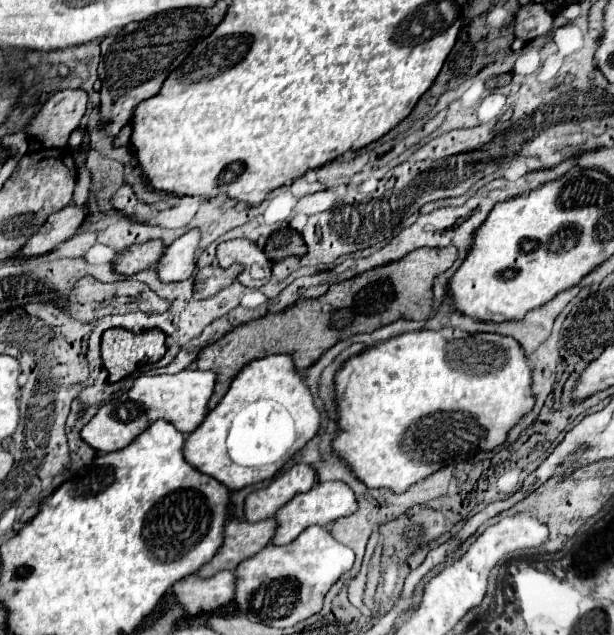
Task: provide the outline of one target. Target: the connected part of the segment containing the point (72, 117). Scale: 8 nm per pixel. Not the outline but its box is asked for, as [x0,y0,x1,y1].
[28,90,86,148]

